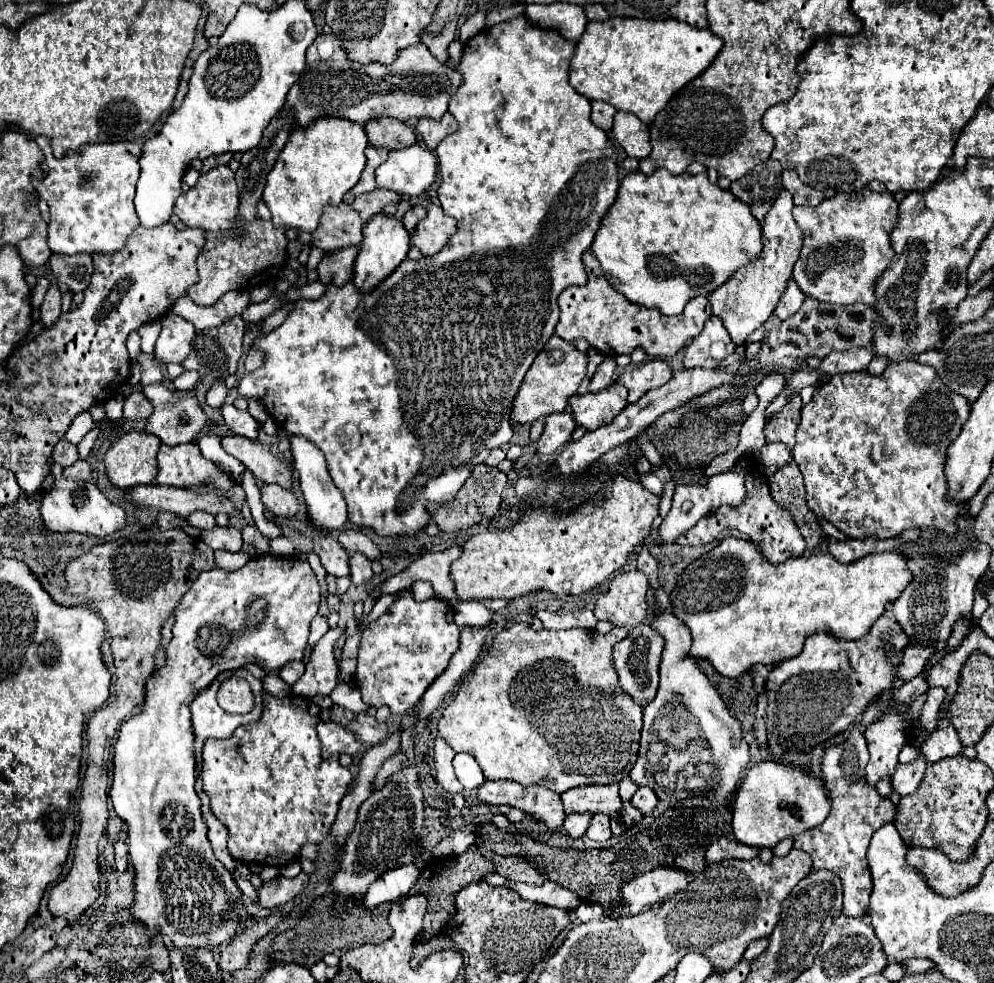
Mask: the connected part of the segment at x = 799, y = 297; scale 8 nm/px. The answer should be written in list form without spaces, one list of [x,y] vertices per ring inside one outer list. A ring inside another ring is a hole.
[[[790,280],[786,292],[782,294],[782,300],[778,302],[778,306],[776,306],[776,310],[774,310],[774,314],[776,314],[780,320],[790,318],[794,312],[798,312],[798,308],[800,308],[802,302],[804,302],[804,298],[806,298],[806,296],[804,296],[804,292],[798,288],[798,284],[796,284],[794,280]]]

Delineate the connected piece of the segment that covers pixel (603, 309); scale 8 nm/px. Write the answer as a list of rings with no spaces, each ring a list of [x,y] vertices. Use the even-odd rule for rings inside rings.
[[[592,250],[584,252],[582,260],[588,270],[588,282],[584,286],[570,286],[566,288],[566,292],[562,292],[562,296],[558,296],[560,320],[556,324],[556,334],[562,340],[574,342],[578,338],[584,338],[594,350],[604,356],[630,356],[636,348],[642,348],[650,358],[666,360],[676,356],[680,348],[684,348],[694,336],[698,336],[704,328],[704,322],[710,318],[710,302],[706,296],[692,298],[680,316],[662,316],[660,312],[642,308],[640,304],[626,300],[626,296],[610,286]]]

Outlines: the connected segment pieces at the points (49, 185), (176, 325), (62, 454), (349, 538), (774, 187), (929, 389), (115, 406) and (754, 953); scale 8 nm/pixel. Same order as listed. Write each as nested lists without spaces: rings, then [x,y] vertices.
[[[36,136],[36,144],[44,152],[44,162],[40,164],[42,180],[32,178],[32,184],[40,198],[50,206],[52,222],[48,228],[48,244],[52,252],[58,254],[78,254],[78,252],[116,252],[120,250],[130,232],[138,226],[138,216],[134,210],[134,194],[140,173],[140,146],[136,142],[110,142],[110,144],[84,144],[80,150],[68,150],[64,158],[54,158],[50,150],[50,140],[46,136]]]
[[[168,312],[162,318],[162,332],[156,340],[154,354],[164,364],[170,362],[180,364],[190,354],[192,338],[194,338],[194,324],[176,316],[174,312]]]
[[[64,439],[56,444],[52,452],[52,458],[63,467],[69,467],[70,464],[74,464],[78,460],[78,452],[76,452],[76,446],[72,446],[70,442]]]
[[[350,528],[350,530],[344,530],[340,536],[338,536],[338,542],[342,544],[342,548],[346,550],[346,552],[362,552],[362,554],[366,554],[368,556],[368,560],[380,560],[380,550],[376,548],[376,544],[368,538],[368,536],[364,536],[360,530],[354,530],[354,528]]]
[[[766,160],[730,186],[732,194],[752,208],[752,214],[758,218],[758,222],[764,222],[764,216],[772,208],[778,194],[784,190],[782,170],[784,168],[780,162]]]
[[[904,360],[902,364],[890,364],[878,376],[870,376],[866,372],[850,372],[850,374],[836,374],[836,376],[832,376],[830,382],[826,382],[820,388],[816,388],[812,400],[806,406],[802,406],[802,420],[800,420],[798,428],[796,428],[796,446],[792,450],[792,456],[794,456],[798,468],[800,468],[802,476],[804,476],[806,504],[810,506],[812,512],[822,516],[830,524],[834,524],[848,538],[874,536],[874,538],[884,540],[884,538],[898,536],[906,528],[940,528],[948,536],[954,538],[956,536],[956,518],[964,510],[964,506],[946,500],[948,484],[946,484],[946,478],[944,478],[944,460],[946,460],[946,448],[958,436],[962,424],[968,420],[968,412],[970,412],[968,400],[964,396],[952,392],[950,388],[946,388],[938,380],[938,374],[934,372],[934,368],[918,364],[918,362],[912,362],[912,360]]]
[[[122,394],[112,396],[112,398],[104,404],[106,416],[108,416],[110,420],[120,420],[120,418],[122,418],[122,406],[124,406],[124,396],[122,396]]]
[[[762,938],[762,940],[752,942],[752,944],[748,946],[748,950],[744,952],[744,960],[748,960],[748,962],[756,960],[756,958],[766,950],[766,948],[768,948],[768,938]]]

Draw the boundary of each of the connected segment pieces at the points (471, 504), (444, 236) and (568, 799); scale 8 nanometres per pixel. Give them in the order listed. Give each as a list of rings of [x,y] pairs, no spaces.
[[[480,464],[472,470],[470,478],[464,482],[464,486],[460,488],[456,500],[452,500],[450,504],[430,504],[428,506],[428,514],[432,516],[432,520],[438,524],[438,528],[442,532],[460,532],[466,530],[474,524],[478,524],[484,518],[492,518],[498,508],[500,508],[500,500],[502,500],[502,492],[506,488],[506,474],[500,472],[498,468]]]
[[[430,206],[428,216],[418,224],[416,232],[412,234],[412,244],[420,248],[424,256],[434,256],[440,252],[450,236],[456,232],[456,220],[446,216],[440,206]]]
[[[608,784],[608,786],[582,786],[582,788],[572,788],[570,792],[562,794],[562,804],[564,812],[570,814],[584,814],[584,812],[594,812],[594,814],[606,814],[612,816],[619,812],[622,806],[622,798],[618,794],[618,784]]]

